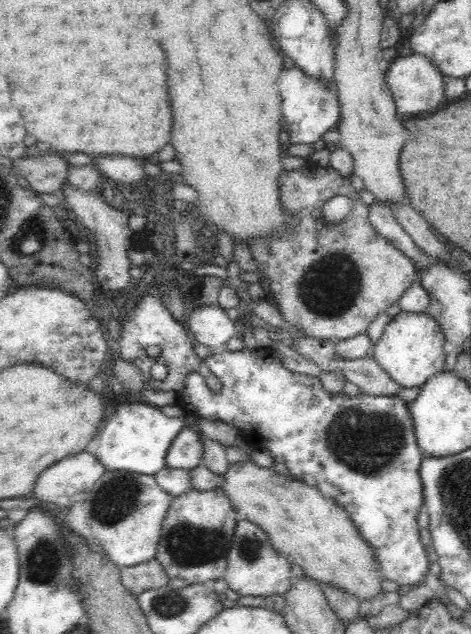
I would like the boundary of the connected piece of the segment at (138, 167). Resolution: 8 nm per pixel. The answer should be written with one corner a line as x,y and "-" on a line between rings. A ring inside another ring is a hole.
96,155
92,156
93,164
110,182
135,183
145,181
146,174
139,159
133,156

